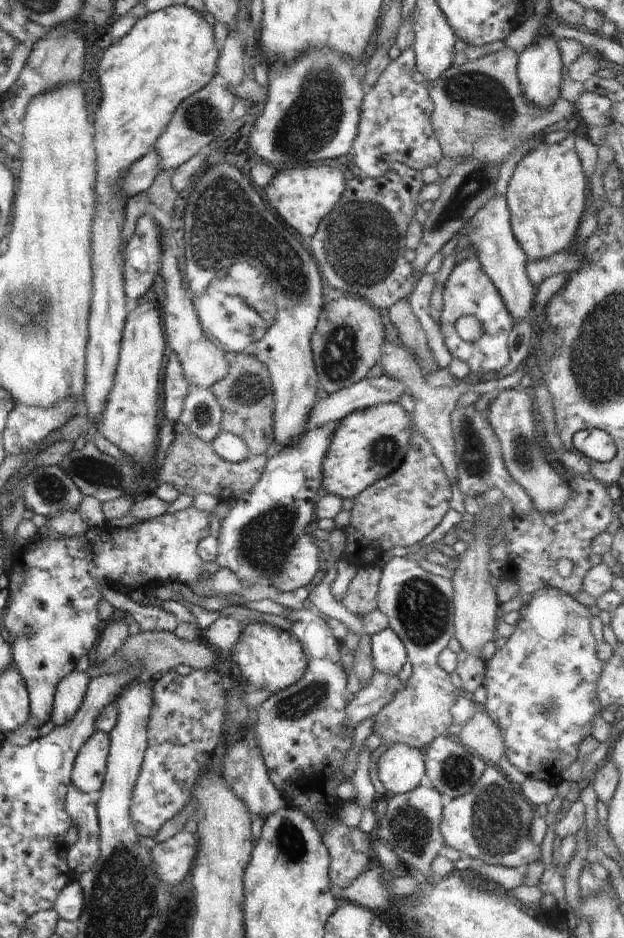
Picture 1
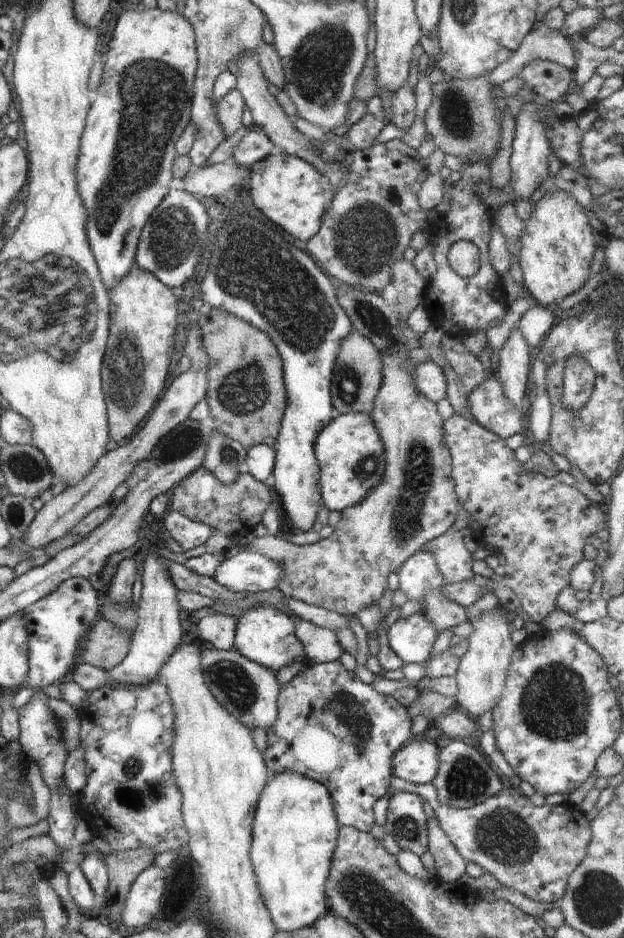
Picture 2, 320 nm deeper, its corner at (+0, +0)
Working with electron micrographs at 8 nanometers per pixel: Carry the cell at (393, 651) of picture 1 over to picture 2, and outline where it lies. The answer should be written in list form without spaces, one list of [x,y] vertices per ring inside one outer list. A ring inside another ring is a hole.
[[[422,613],[398,619],[387,632],[389,646],[405,663],[424,664],[437,639],[432,621]]]

